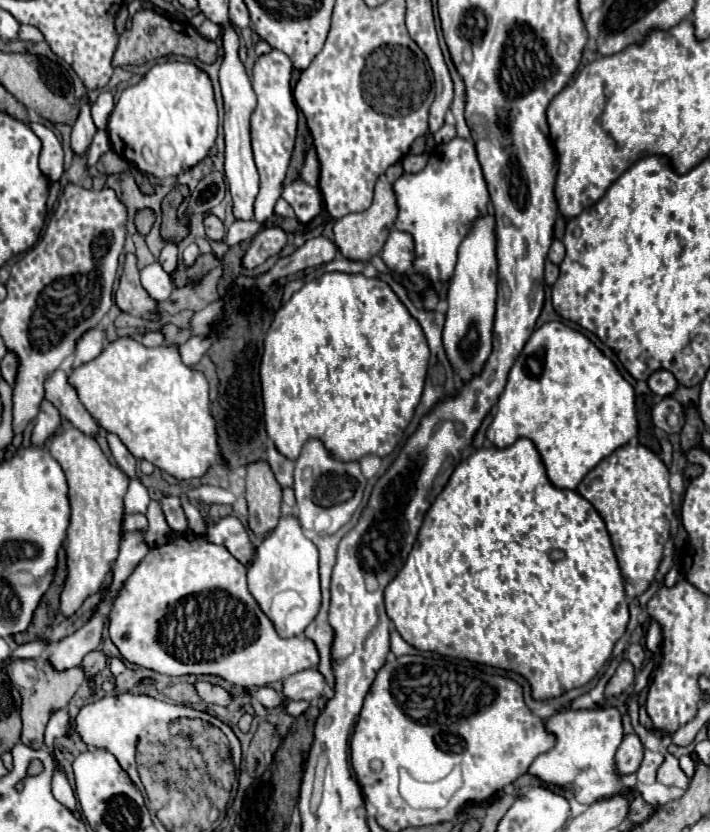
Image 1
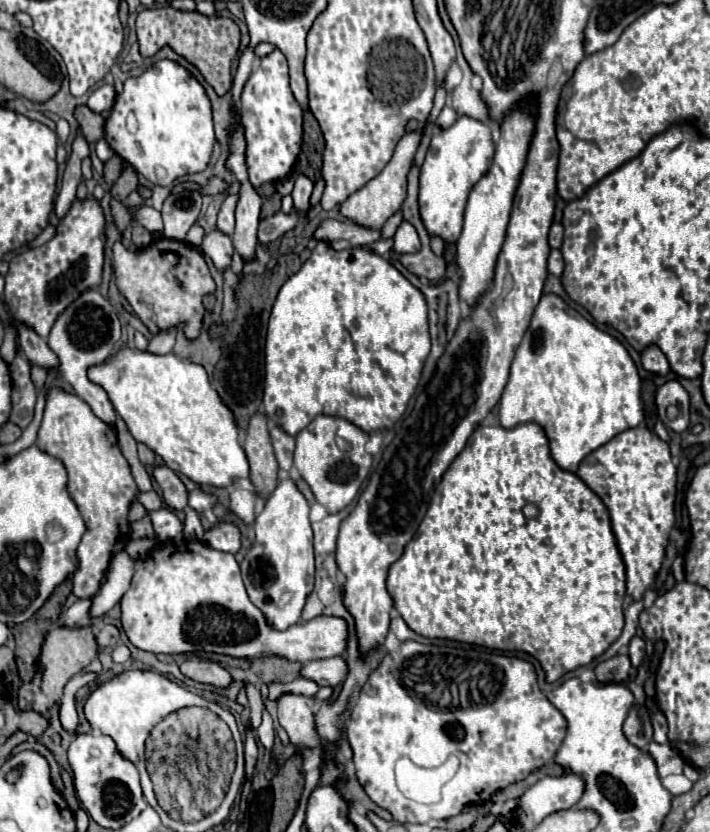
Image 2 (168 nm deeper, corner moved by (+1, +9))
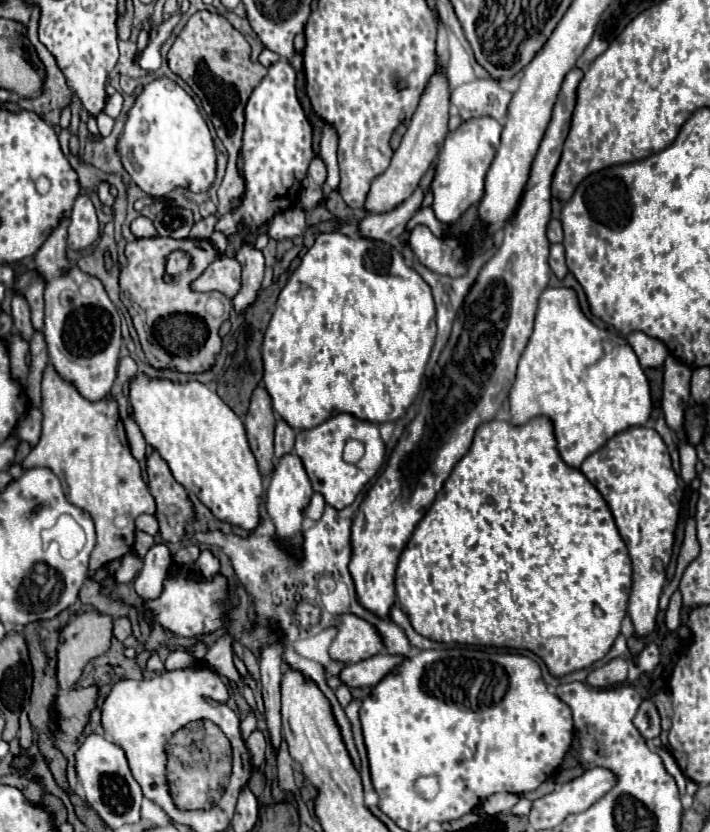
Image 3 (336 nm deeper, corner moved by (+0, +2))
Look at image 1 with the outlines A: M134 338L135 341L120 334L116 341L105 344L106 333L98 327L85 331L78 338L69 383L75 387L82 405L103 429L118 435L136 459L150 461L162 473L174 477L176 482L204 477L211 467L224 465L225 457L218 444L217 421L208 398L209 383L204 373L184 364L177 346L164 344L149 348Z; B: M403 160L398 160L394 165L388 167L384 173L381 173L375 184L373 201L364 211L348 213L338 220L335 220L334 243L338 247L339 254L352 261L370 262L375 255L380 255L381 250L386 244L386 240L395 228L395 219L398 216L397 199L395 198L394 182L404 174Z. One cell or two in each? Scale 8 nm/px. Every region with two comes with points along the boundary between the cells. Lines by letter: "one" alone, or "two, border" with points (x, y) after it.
A: two, border (105, 344), (94, 358), (72, 368)
B: one

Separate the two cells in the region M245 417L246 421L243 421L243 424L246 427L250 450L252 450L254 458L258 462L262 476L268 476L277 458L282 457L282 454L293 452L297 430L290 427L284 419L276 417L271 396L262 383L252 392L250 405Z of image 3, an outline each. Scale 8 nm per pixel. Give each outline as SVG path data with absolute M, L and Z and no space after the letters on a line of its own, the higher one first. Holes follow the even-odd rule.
M259 384L252 392L248 412L246 412L246 434L250 450L258 462L262 476L268 476L276 458L274 455L274 436L277 417L268 390Z
M277 417L273 444L276 459L282 457L282 454L293 452L296 434L297 430L290 427L284 419Z

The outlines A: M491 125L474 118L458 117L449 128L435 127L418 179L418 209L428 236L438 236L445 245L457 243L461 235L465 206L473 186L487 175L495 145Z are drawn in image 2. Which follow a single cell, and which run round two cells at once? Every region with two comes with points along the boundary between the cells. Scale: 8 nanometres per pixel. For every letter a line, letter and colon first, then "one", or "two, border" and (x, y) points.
A: one

